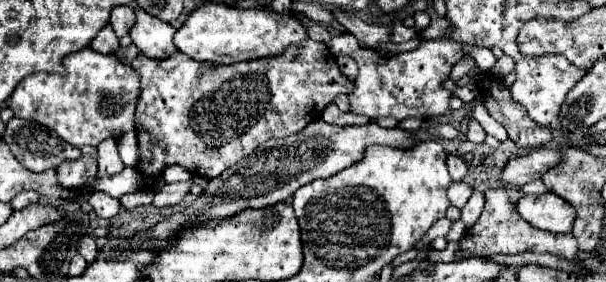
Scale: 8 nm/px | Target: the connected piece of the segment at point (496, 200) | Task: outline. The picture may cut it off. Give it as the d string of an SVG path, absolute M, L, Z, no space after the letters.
M503 188L487 190L485 198L487 202L479 220L459 240L459 252L455 254L455 260L475 258L475 256L493 256L493 254L521 254L521 252L535 252L535 254L549 252L561 258L575 260L579 248L577 248L577 240L573 238L573 234L545 234L543 230L529 226L529 222L525 222L517 214L515 204L511 204L509 194Z

